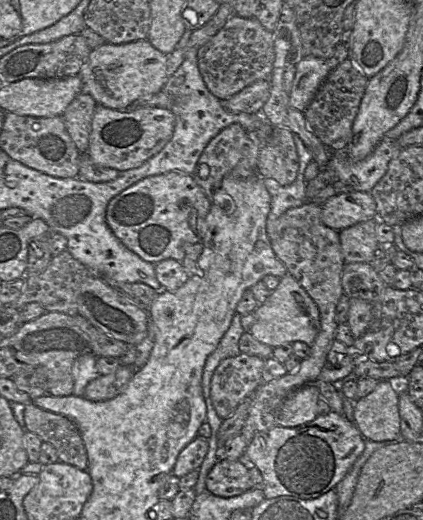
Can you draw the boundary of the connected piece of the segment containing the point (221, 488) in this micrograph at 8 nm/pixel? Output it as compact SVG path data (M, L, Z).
M218 460L206 478L207 490L218 497L231 498L252 489L249 464L244 460Z

